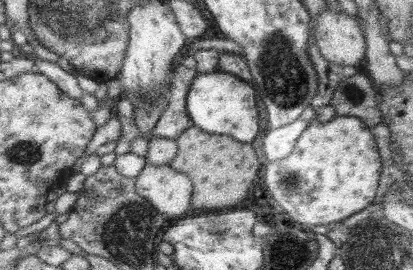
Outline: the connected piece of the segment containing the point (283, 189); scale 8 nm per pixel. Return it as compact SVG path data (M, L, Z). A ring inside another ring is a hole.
M336 116L324 123L314 119L300 134L296 149L282 161L266 163L264 185L284 211L298 223L328 225L366 209L374 201L382 177L376 140L359 117Z

